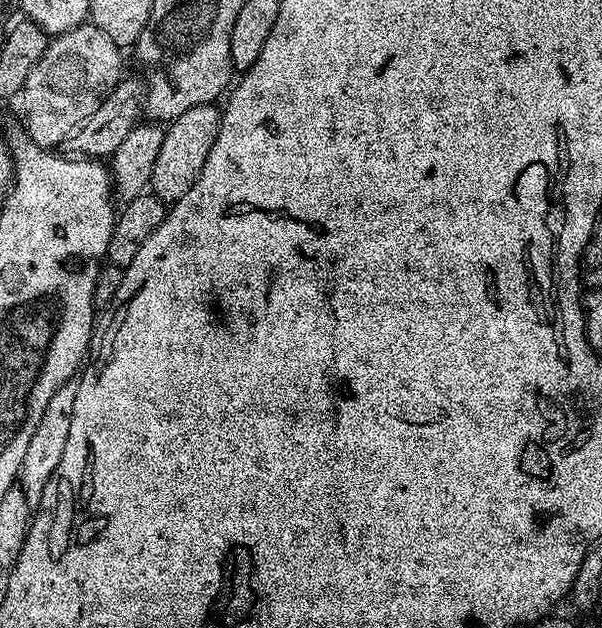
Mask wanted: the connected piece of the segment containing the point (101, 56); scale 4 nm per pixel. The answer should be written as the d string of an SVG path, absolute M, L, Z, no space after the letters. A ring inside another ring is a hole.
M90 22L78 24L73 30L54 37L45 54L41 54L41 62L33 66L21 93L22 119L31 141L39 148L55 150L78 132L87 123L89 114L115 91L124 75L122 55L113 38Z

